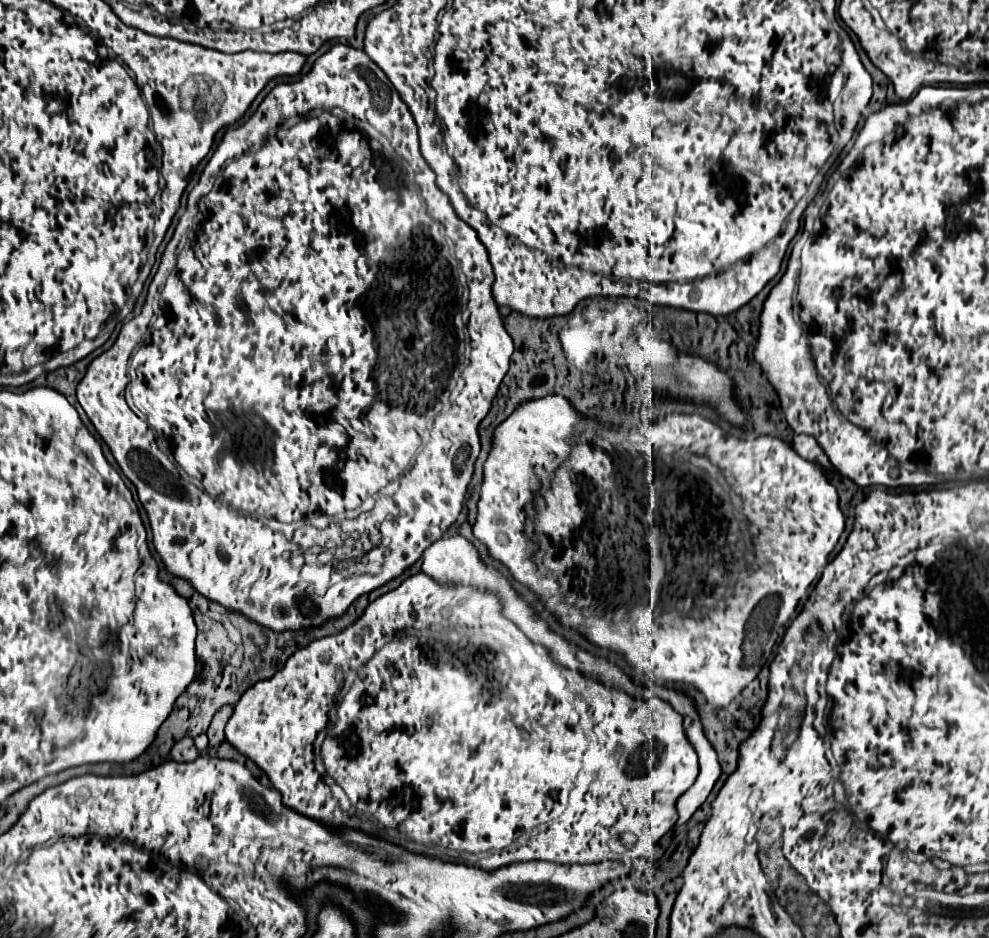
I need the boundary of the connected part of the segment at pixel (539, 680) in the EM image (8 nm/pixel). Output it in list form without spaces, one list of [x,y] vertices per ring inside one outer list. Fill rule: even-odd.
[[[418,572],[406,578],[398,588],[370,602],[364,614],[346,630],[342,630],[340,634],[326,636],[322,640],[314,640],[310,646],[300,648],[296,654],[290,656],[284,668],[278,670],[270,680],[260,680],[252,688],[248,688],[238,700],[238,704],[234,706],[234,714],[226,724],[228,742],[268,774],[272,786],[282,794],[282,802],[288,808],[296,810],[302,816],[318,820],[320,824],[326,824],[328,828],[334,828],[334,830],[350,828],[350,830],[364,830],[370,836],[378,834],[376,822],[360,820],[358,816],[350,816],[348,812],[342,812],[338,802],[332,798],[330,788],[314,770],[316,754],[312,744],[316,740],[318,730],[326,728],[328,706],[334,702],[336,694],[340,692],[340,686],[348,670],[350,670],[350,680],[354,680],[354,676],[356,680],[352,682],[352,688],[344,694],[344,698],[336,704],[338,722],[330,724],[328,738],[320,746],[320,758],[326,766],[326,776],[330,776],[346,792],[352,806],[356,806],[356,812],[374,818],[384,828],[398,828],[400,834],[412,840],[410,842],[404,838],[398,842],[408,850],[426,854],[430,852],[430,848],[439,846],[445,849],[448,855],[463,856],[467,865],[478,866],[480,870],[486,870],[486,872],[498,870],[500,866],[508,866],[512,862],[530,862],[530,860],[546,860],[546,862],[558,862],[558,864],[592,864],[602,860],[634,860],[642,856],[646,858],[650,852],[654,852],[656,842],[676,824],[678,820],[676,800],[678,796],[682,796],[682,792],[690,788],[690,784],[694,784],[698,776],[698,756],[690,740],[686,740],[686,732],[682,728],[682,716],[674,712],[674,708],[668,702],[660,700],[654,694],[650,694],[650,698],[646,700],[632,698],[630,694],[618,688],[610,688],[610,686],[606,688],[602,682],[594,680],[592,676],[560,666],[542,644],[532,642],[516,624],[512,624],[502,614],[502,604],[494,592],[478,590],[470,586],[440,584],[434,578],[426,576],[424,572]],[[622,832],[636,834],[638,842],[630,848],[630,852],[616,854],[608,848],[608,840],[616,838]]]

